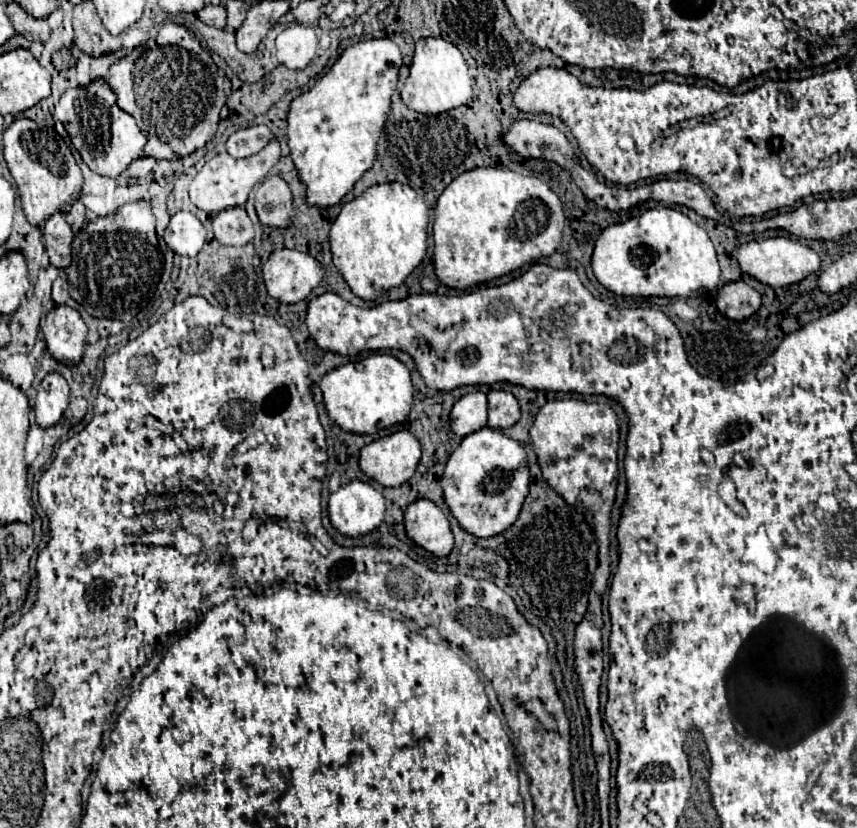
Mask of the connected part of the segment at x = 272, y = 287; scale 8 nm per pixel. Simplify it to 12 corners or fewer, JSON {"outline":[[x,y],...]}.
{"outline":[[274,251],[262,273],[280,303],[304,301],[324,277],[318,259]]}

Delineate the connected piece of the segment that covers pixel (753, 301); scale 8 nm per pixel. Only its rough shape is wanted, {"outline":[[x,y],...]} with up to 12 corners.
{"outline":[[744,281],[726,283],[716,307],[732,321],[760,309],[760,293]]}

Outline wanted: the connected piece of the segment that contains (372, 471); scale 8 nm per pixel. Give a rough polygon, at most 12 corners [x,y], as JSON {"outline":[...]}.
{"outline":[[396,431],[362,447],[360,469],[384,487],[406,483],[420,443]]}

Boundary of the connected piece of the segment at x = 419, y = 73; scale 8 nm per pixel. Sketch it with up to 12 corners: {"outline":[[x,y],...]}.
{"outline":[[420,39],[400,91],[408,109],[436,115],[472,97],[458,47]]}

